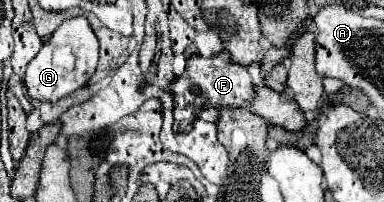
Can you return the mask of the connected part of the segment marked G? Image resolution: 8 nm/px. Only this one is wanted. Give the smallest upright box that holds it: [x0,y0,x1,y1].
[24,16,98,102]

